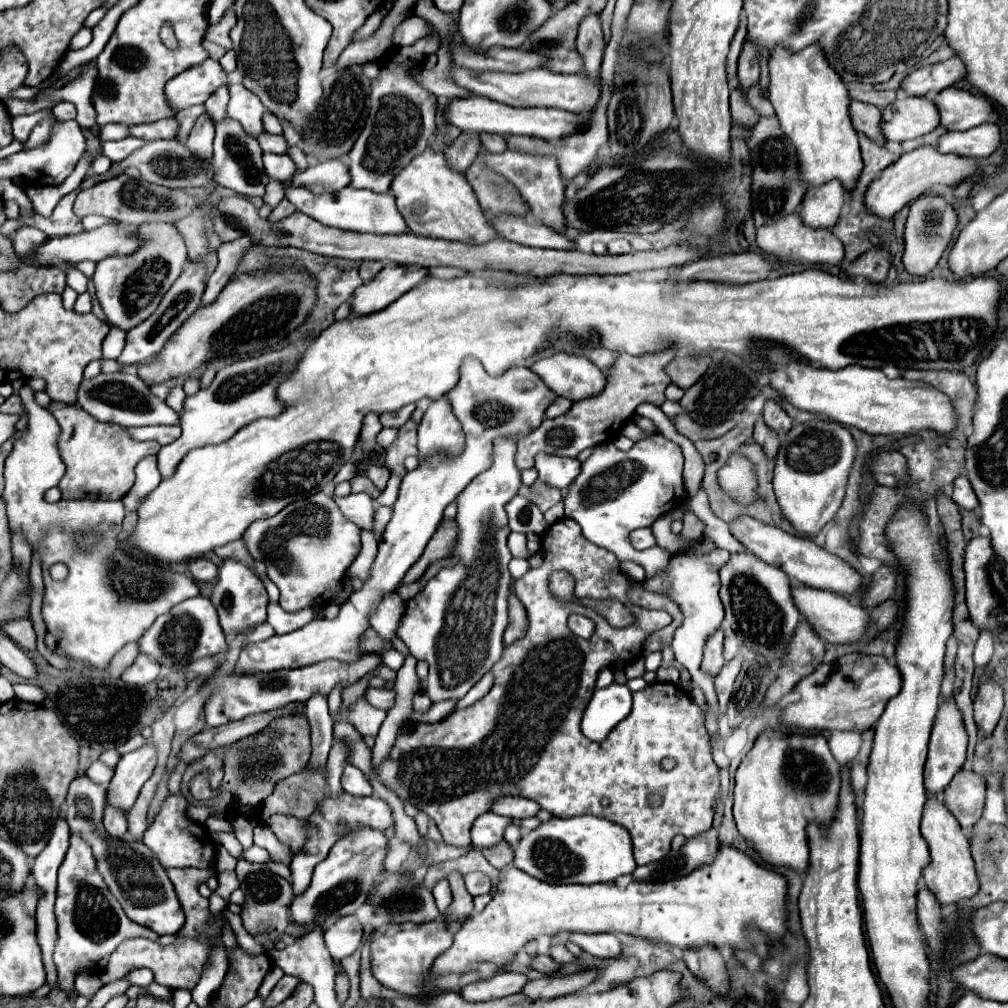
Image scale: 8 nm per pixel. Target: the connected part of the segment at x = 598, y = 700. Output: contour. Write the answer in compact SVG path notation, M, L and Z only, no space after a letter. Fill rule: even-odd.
M612 684L596 690L582 716L582 734L592 742L602 742L612 728L632 710L632 692L628 686Z

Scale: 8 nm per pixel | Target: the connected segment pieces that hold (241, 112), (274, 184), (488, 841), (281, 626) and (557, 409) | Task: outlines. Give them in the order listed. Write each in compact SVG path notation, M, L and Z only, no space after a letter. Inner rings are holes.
M230 84L230 102L226 112L230 118L238 120L250 136L258 136L264 132L262 114L266 112L266 108L242 84Z
M270 180L268 188L266 188L266 196L264 196L264 202L274 210L280 202L280 198L284 198L284 188L280 188L282 184L278 180Z
M492 812L480 814L472 824L472 846L482 850L482 848L490 848L498 844L510 822L512 822L510 818L504 818Z
M272 602L268 606L268 620L266 622L276 630L276 634L288 634L290 630L298 630L318 616L322 616L322 610L304 608L298 612L286 612L280 608L278 602Z
M557 397L556 400L548 407L545 412L546 418L552 419L562 414L565 414L570 407L572 406L572 402L563 397Z

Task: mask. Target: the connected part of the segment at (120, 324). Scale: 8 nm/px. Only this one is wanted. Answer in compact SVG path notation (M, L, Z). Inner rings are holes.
M142 224L138 226L138 236L144 244L134 254L112 256L98 262L92 276L96 296L108 318L108 324L124 332L132 330L148 316L152 316L162 296L170 290L188 262L182 234L174 224Z

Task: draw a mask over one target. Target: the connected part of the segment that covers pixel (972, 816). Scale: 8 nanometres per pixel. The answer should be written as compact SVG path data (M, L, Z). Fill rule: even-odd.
M960 770L948 788L944 788L944 804L960 822L962 828L974 826L984 810L984 794L986 794L986 780L972 772Z

